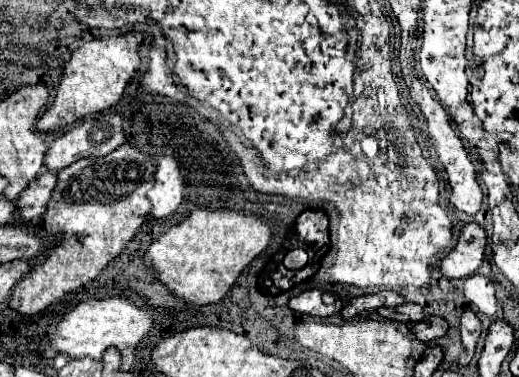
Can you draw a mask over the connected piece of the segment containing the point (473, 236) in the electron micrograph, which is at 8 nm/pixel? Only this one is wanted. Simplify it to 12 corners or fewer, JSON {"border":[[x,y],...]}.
{"border":[[468,223],[440,259],[448,279],[470,277],[484,261],[486,233]]}

